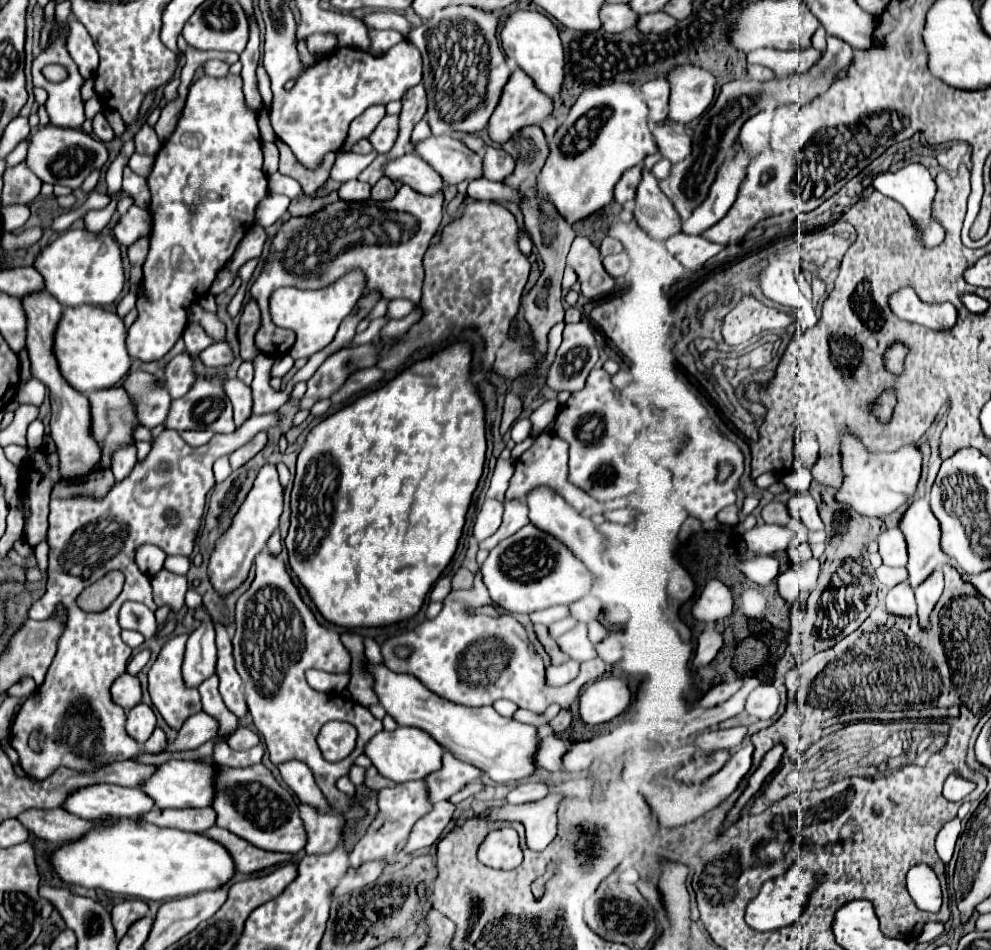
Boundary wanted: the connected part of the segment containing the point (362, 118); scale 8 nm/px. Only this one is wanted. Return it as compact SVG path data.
M372 106L370 110L364 110L352 124L350 124L350 132L348 132L348 138L346 138L346 144L344 144L344 152L350 150L350 146L362 138L368 138L374 128L380 124L380 120L386 116L386 108L384 106Z

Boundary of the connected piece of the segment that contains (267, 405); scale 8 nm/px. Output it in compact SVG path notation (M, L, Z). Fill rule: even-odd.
M258 354L254 360L254 382L252 382L252 398L254 398L254 414L266 414L276 412L286 400L286 392L276 392L270 386L270 368L274 364L274 358L270 354Z

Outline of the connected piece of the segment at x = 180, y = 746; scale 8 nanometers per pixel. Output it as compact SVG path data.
M198 712L190 718L186 718L186 722L178 730L176 738L166 746L164 752L196 750L204 742L212 740L216 736L216 730L218 730L218 724L214 722L214 718L210 718L206 712Z

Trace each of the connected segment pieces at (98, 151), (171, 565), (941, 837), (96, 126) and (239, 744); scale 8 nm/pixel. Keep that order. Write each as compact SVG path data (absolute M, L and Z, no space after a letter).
M42 126L28 138L28 154L26 166L48 184L62 184L68 188L80 188L84 178L94 170L102 168L108 160L108 150L102 142L94 140L94 136L84 134L82 130L62 130L58 126Z
M168 556L164 560L164 568L174 574L186 574L190 568L190 560L186 556Z
M954 818L954 820L946 822L942 826L942 830L938 832L938 836L936 836L936 852L938 852L938 856L942 858L944 864L950 862L952 852L954 852L954 846L956 846L956 840L958 840L960 834L962 834L960 818Z
M96 114L96 116L94 116L94 120L92 120L92 130L94 130L94 134L96 134L102 142L108 142L108 140L114 138L114 132L112 132L112 128L108 126L104 114Z
M250 730L234 732L234 736L230 740L232 750L250 750L252 746L256 746L256 734L254 732L250 732Z

